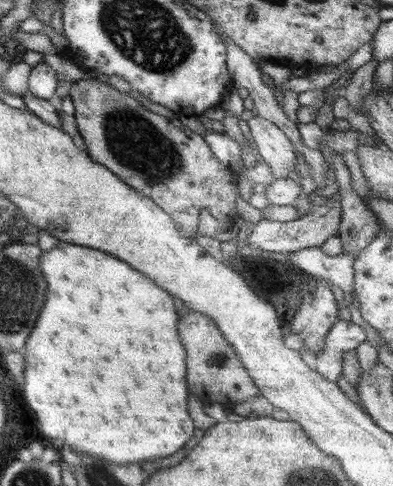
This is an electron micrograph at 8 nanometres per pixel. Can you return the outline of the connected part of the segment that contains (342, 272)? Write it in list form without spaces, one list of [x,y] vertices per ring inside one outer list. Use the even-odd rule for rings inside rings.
[[[313,247],[290,254],[290,262],[308,275],[327,279],[341,288],[345,292],[345,303],[350,303],[355,281],[352,254],[332,257],[319,247]]]

